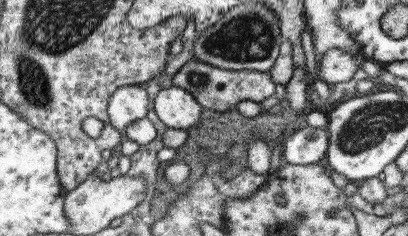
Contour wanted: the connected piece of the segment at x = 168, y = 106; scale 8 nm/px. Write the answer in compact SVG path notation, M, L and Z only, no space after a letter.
M175 86L162 88L156 95L151 95L150 109L166 128L171 129L187 131L202 117L202 108L190 92Z

